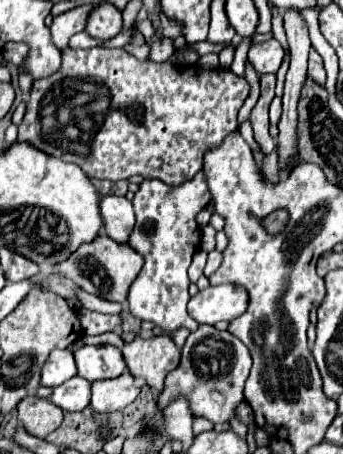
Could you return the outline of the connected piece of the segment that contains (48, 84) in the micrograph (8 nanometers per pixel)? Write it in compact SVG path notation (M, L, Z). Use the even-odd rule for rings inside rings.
M67 48L61 52L59 70L33 82L17 142L27 142L63 162L79 164L89 178L117 182L141 174L143 178L157 178L177 186L203 168L203 154L207 148L219 146L221 140L237 128L237 112L247 94L249 82L225 68L205 70L199 64L155 64L137 60L123 48Z

